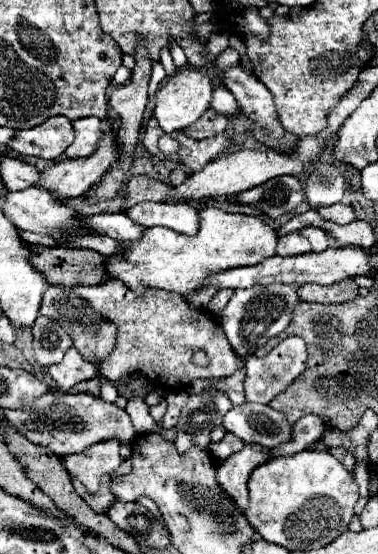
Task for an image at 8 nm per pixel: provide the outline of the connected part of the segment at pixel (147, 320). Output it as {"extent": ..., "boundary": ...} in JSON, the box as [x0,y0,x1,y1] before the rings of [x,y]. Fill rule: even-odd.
{"extent":[70,280,244,390],"boundary":[[[106,280],[100,286],[74,286],[70,290],[78,292],[96,312],[118,326],[116,348],[110,358],[100,364],[100,374],[112,382],[126,372],[140,370],[150,380],[160,382],[158,386],[178,390],[186,388],[196,378],[232,376],[244,366],[242,358],[238,358],[230,348],[218,322],[202,310],[194,310],[180,294],[148,290],[144,296],[136,296],[118,280]],[[196,350],[206,352],[208,366],[196,366],[192,362],[192,354]]]}

